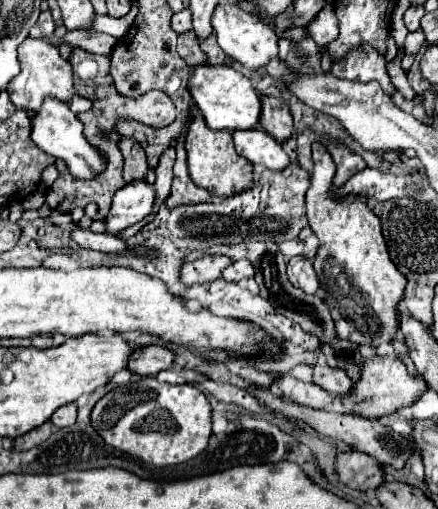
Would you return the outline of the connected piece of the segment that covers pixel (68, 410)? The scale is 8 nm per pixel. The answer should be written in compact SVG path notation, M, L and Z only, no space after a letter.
M76 402L58 408L58 410L52 414L50 422L52 422L54 426L60 426L60 428L62 428L62 426L72 426L72 424L76 422Z

